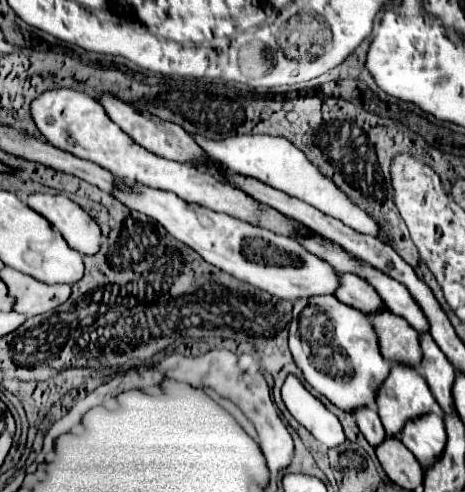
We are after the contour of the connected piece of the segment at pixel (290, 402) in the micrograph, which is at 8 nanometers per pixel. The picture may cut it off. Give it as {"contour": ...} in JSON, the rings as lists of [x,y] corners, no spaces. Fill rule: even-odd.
{"contour":[[[288,374],[282,386],[282,400],[288,412],[324,446],[334,448],[344,442],[344,430],[340,420],[314,394],[310,394],[310,390],[298,376]]]}

